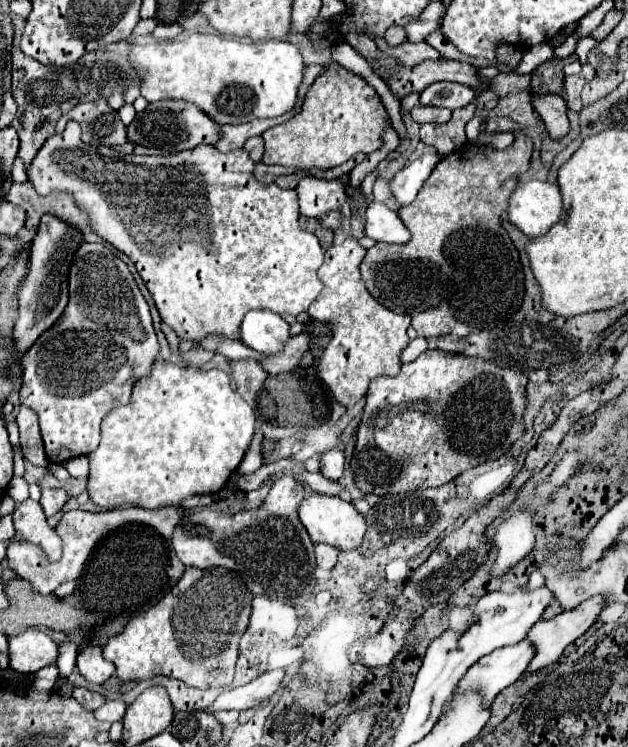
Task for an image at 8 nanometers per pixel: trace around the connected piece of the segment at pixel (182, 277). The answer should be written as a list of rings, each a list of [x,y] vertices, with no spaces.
[[[69,122],[63,134],[53,134],[37,152],[37,156],[31,160],[29,168],[27,168],[27,176],[29,182],[35,186],[35,190],[39,194],[51,194],[51,192],[71,192],[77,200],[77,204],[85,210],[89,210],[91,216],[91,226],[93,230],[107,242],[111,242],[117,250],[121,250],[123,254],[127,254],[131,258],[131,262],[135,264],[139,276],[143,278],[147,290],[151,292],[151,298],[155,300],[155,306],[161,314],[161,320],[171,326],[179,340],[189,340],[193,344],[199,344],[203,338],[207,338],[209,334],[215,336],[225,336],[231,340],[239,340],[239,324],[243,322],[243,316],[249,310],[271,310],[279,316],[283,314],[291,314],[297,316],[301,312],[305,312],[309,308],[309,304],[319,296],[319,292],[323,290],[323,282],[317,278],[317,270],[323,264],[323,248],[319,244],[319,240],[315,238],[315,234],[301,230],[299,226],[299,204],[297,204],[297,194],[295,190],[283,190],[277,184],[259,184],[253,176],[253,160],[249,158],[249,154],[245,150],[233,150],[233,152],[219,152],[215,146],[197,146],[195,150],[185,150],[179,154],[171,154],[171,156],[133,156],[133,158],[125,158],[119,160],[115,156],[113,148],[105,148],[105,152],[101,148],[89,146],[85,142],[81,142],[81,126],[77,122]]]

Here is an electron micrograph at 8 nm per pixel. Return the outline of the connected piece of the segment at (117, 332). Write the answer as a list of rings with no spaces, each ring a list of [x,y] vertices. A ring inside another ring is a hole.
[[[87,242],[81,244],[81,248],[79,248],[77,254],[75,254],[75,260],[73,260],[73,266],[71,266],[71,274],[69,274],[69,304],[67,304],[67,308],[65,308],[63,314],[59,316],[59,320],[35,340],[33,348],[29,348],[29,350],[23,354],[23,384],[21,384],[21,392],[19,392],[19,402],[21,402],[23,406],[31,408],[31,410],[37,414],[47,458],[49,458],[49,460],[55,460],[57,464],[65,464],[65,460],[69,460],[69,458],[91,454],[91,452],[99,446],[99,424],[101,424],[103,416],[105,416],[109,410],[117,408],[117,406],[129,404],[133,386],[135,386],[141,378],[147,378],[147,376],[149,376],[153,362],[157,360],[157,354],[159,354],[159,342],[157,342],[157,336],[155,336],[155,330],[153,330],[153,324],[151,324],[149,306],[147,306],[143,294],[139,292],[139,288],[137,288],[137,284],[135,284],[135,280],[133,280],[129,268],[127,268],[127,264],[125,264],[123,260],[119,260],[119,258],[117,258],[109,248],[105,248],[103,244],[87,244]]]

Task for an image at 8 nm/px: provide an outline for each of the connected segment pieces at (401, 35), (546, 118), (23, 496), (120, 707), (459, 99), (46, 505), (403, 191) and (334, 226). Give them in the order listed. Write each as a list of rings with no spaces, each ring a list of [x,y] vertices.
[[[393,26],[393,28],[389,28],[389,30],[385,32],[385,42],[387,42],[389,46],[403,44],[405,40],[407,40],[407,34],[405,34],[403,28],[399,28],[399,26]]]
[[[557,94],[532,95],[532,103],[538,103],[538,111],[551,138],[563,138],[569,132],[567,104]]]
[[[13,478],[9,486],[11,486],[11,488],[7,490],[7,494],[9,494],[17,504],[29,498],[29,486],[27,486],[27,482],[25,482],[23,478]]]
[[[107,700],[107,702],[95,712],[95,718],[101,720],[101,722],[117,722],[117,720],[123,720],[125,710],[127,710],[127,706],[125,706],[123,702]]]
[[[437,82],[423,90],[421,104],[423,106],[443,106],[443,108],[455,110],[455,108],[463,108],[471,104],[473,98],[475,98],[475,90],[465,84]]]
[[[43,488],[41,492],[43,492],[41,506],[45,510],[45,516],[55,516],[63,508],[63,504],[69,500],[69,494],[65,490],[57,490],[57,488],[47,490],[47,488]]]
[[[425,156],[407,164],[401,172],[397,172],[393,176],[393,180],[389,182],[389,188],[395,196],[395,200],[401,206],[407,206],[415,200],[419,188],[423,186],[423,180],[425,180]]]
[[[331,212],[331,214],[323,216],[319,222],[321,222],[321,226],[325,226],[333,232],[341,232],[341,214],[337,214],[337,212]]]

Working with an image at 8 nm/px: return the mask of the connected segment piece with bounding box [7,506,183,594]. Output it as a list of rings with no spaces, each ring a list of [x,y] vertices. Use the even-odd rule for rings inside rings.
[[[161,506],[155,510],[143,510],[143,508],[127,508],[127,510],[107,510],[107,512],[85,512],[85,510],[71,510],[63,514],[63,518],[57,524],[57,534],[63,538],[63,558],[55,564],[47,564],[43,558],[43,552],[35,548],[33,544],[21,544],[21,542],[7,542],[7,560],[9,568],[17,572],[19,578],[29,580],[39,594],[51,594],[61,582],[75,580],[81,576],[85,562],[89,560],[91,550],[95,544],[111,530],[129,524],[129,522],[141,522],[147,526],[153,526],[157,532],[161,532],[165,538],[173,536],[175,524],[181,520],[183,508],[181,506]]]

